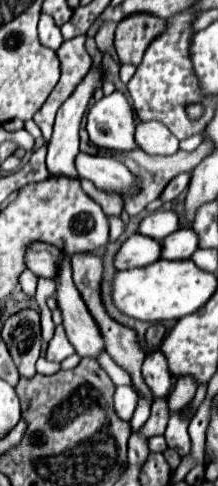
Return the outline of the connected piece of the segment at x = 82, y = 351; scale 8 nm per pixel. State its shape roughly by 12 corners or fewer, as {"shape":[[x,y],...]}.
{"shape":[[61,264],[57,304],[81,358],[99,360],[105,340]]}

